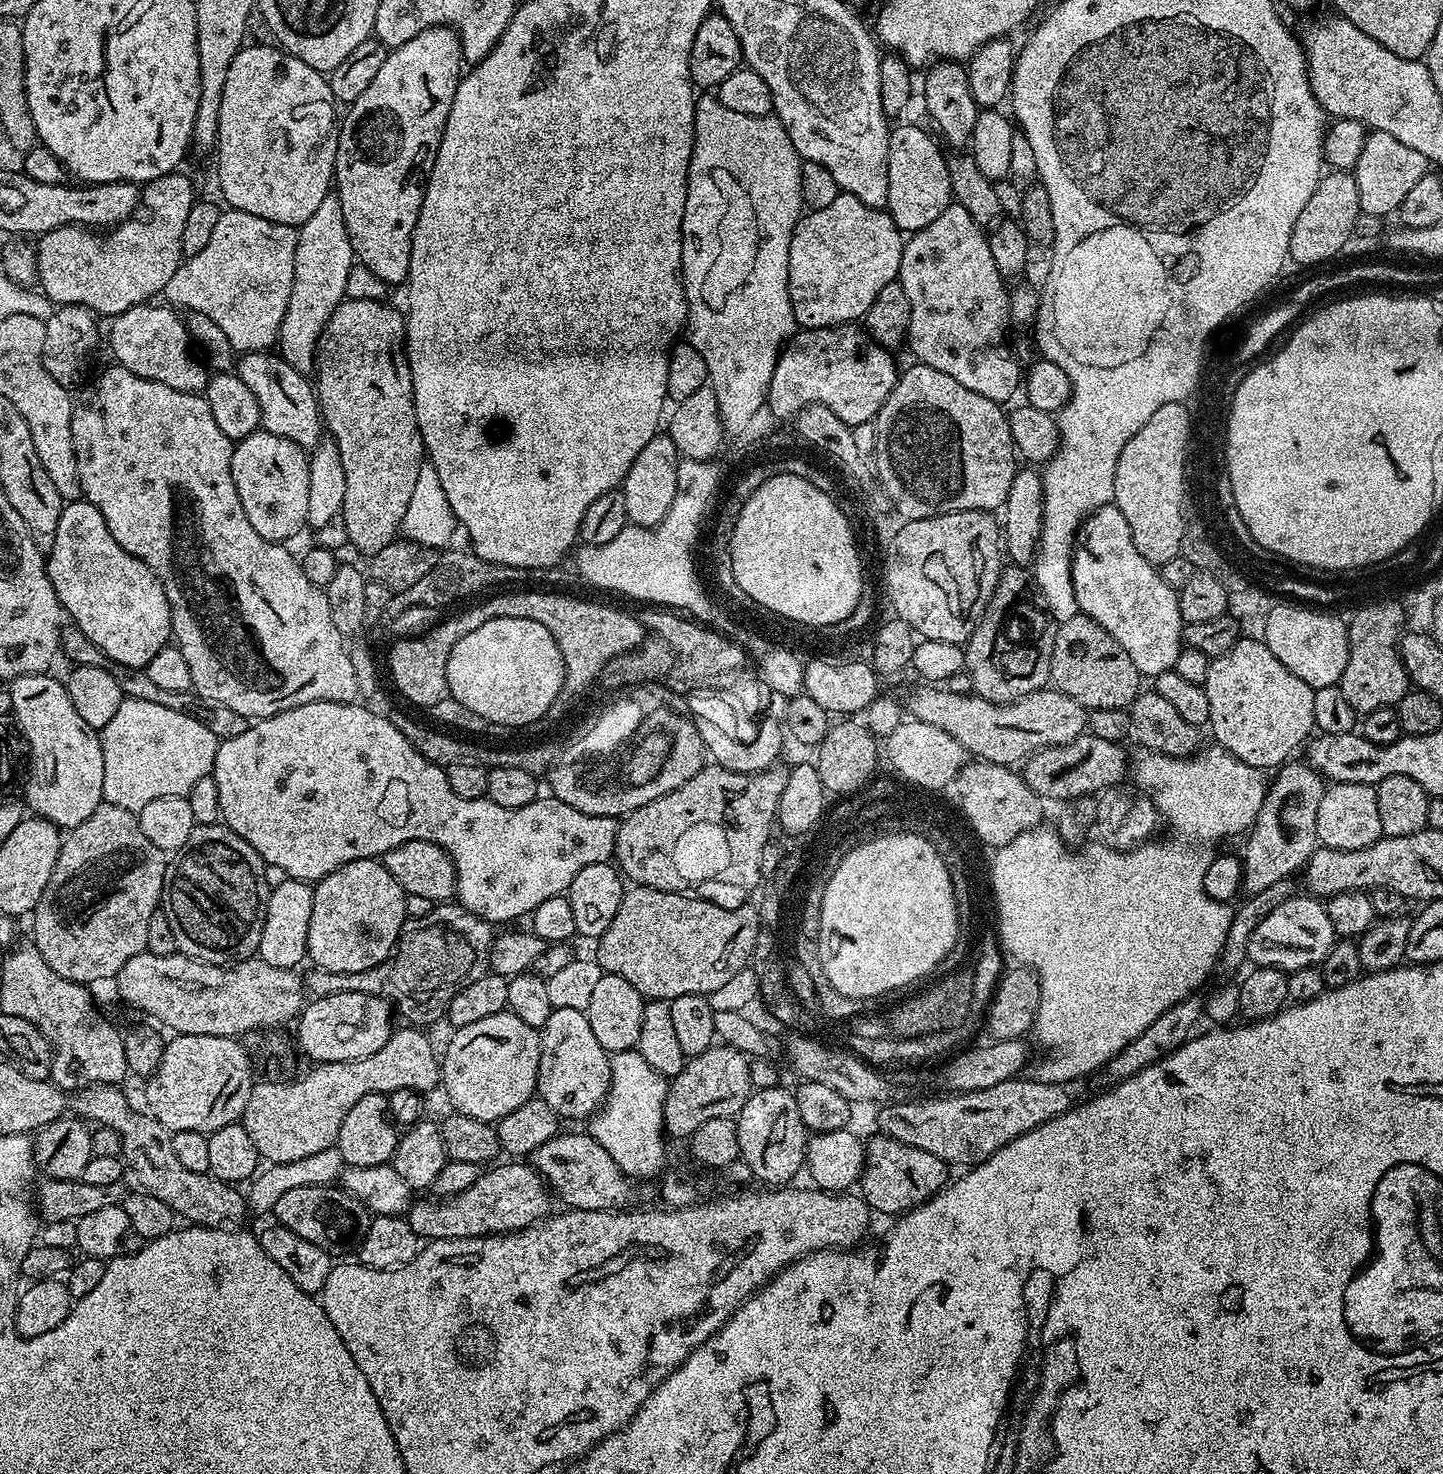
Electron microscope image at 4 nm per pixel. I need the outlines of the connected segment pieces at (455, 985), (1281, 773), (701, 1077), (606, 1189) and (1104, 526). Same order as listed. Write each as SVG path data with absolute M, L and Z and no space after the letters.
M440 902L432 907L430 914L420 920L405 919L404 928L396 940L396 947L391 956L378 966L370 966L370 970L358 970L354 974L331 972L325 968L313 967L312 972L303 973L304 987L313 997L329 996L330 994L374 994L387 1000L397 1013L405 1016L412 1026L425 1026L435 1020L445 1019L448 1003L470 982L478 982L488 971L488 955L494 939L493 925L483 920L478 914L466 910L459 902Z
M1296 763L1283 765L1273 775L1277 776L1271 777L1262 808L1258 810L1256 821L1247 833L1248 841L1244 844L1244 852L1242 851L1245 893L1255 894L1274 886L1274 882L1295 877L1318 847L1318 802L1322 802L1326 781L1312 769L1311 764Z
M723 1042L702 1054L685 1059L684 1068L671 1077L664 1099L664 1130L669 1137L690 1138L698 1126L710 1118L737 1117L743 1104L754 1091L752 1086L753 1061L745 1052Z
M561 1131L532 1152L530 1163L554 1193L555 1199L559 1203L561 1200L569 1209L610 1212L624 1210L631 1205L628 1203L632 1200L633 1181L591 1134L584 1133L583 1136L580 1132Z
M1113 503L1102 506L1097 512L1093 512L1091 516L1087 517L1084 523L1080 525L1080 531L1076 533L1074 540L1072 581L1074 582L1074 598L1076 599L1077 609L1083 615L1094 618L1094 622L1098 622L1098 626L1102 626L1116 639L1118 646L1122 646L1122 650L1126 650L1126 654L1130 654L1130 662L1134 662L1134 666L1140 672L1141 677L1154 678L1163 672L1173 671L1178 662L1178 654L1180 653L1184 638L1185 623L1180 613L1180 597L1177 589L1172 588L1161 578L1159 567L1150 562L1146 562L1146 558L1142 558L1142 554L1138 554L1138 546L1134 546L1134 534L1130 534L1130 526L1126 522L1126 514L1122 514L1122 510L1118 510Z

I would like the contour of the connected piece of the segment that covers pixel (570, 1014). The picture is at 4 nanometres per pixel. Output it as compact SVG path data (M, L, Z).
M553 1008L550 1018L546 1018L546 1026L539 1029L540 1033L540 1061L538 1062L538 1078L536 1090L539 1099L550 1106L556 1115L568 1120L587 1121L593 1114L599 1112L604 1099L608 1097L608 1087L612 1081L612 1062L610 1053L594 1038L594 1030L590 1030L587 1015L578 1010L562 1010Z

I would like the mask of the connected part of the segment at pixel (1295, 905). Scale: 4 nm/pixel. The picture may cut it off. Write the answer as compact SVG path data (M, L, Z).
M1294 894L1284 900L1274 910L1266 914L1254 926L1254 934L1250 934L1246 956L1253 965L1262 968L1281 968L1289 973L1303 968L1315 968L1324 963L1330 950L1338 940L1334 926L1330 922L1327 907L1319 899L1311 895Z

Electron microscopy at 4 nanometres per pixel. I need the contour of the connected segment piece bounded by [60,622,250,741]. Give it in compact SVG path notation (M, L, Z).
M71 622L60 625L60 652L63 659L65 656L69 660L69 665L98 666L98 670L106 670L106 674L111 674L114 682L118 682L127 699L154 702L158 706L166 706L169 710L178 710L178 714L186 714L195 720L200 719L215 734L217 741L238 738L238 734L242 734L242 730L249 726L249 717L238 714L238 710L230 710L230 706L202 702L198 693L194 691L165 690L150 679L150 674L145 669L122 666L122 662L114 662L114 658L102 654L102 650L98 650L98 646L94 646L94 642L90 642L90 638L86 638L86 634L82 634L82 630L78 630L78 626Z

